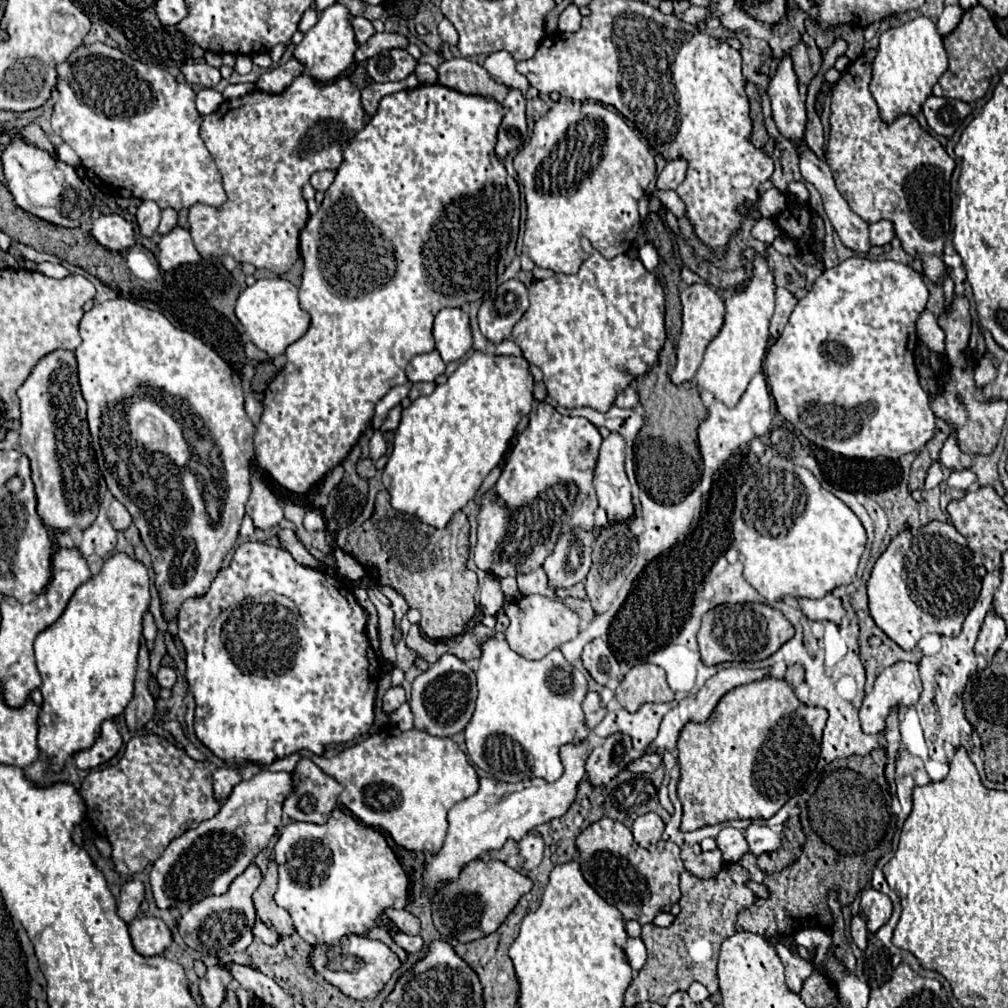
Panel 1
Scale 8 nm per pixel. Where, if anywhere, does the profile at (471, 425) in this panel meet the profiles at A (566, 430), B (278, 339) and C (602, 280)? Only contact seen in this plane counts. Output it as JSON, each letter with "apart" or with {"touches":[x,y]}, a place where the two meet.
{"A":{"touches":[508,451]},"B":"apart","C":{"touches":[525,359]}}

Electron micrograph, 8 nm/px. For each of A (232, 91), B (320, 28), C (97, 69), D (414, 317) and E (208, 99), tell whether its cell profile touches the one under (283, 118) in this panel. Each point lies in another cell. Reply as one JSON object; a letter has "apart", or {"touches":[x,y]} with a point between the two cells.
{"A":{"touches":[241,95]},"B":{"touches":[320,80]},"C":{"touches":[216,167]},"D":{"touches":[348,144]},"E":{"touches":[214,111]}}

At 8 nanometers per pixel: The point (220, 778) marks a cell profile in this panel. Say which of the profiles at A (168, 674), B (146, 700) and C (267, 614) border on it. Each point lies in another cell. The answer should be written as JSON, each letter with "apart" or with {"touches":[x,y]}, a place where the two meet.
{"A":"apart","B":"apart","C":{"touches":[232,764]}}

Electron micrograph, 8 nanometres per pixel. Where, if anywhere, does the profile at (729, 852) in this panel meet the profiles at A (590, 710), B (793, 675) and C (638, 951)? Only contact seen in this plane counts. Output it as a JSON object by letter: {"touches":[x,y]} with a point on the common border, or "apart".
{"A":"apart","B":"apart","C":"apart"}

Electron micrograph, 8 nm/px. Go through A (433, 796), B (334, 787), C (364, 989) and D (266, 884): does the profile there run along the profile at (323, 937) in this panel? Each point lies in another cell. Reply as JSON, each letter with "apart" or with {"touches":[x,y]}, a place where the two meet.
{"A":{"touches":[361,821]},"B":{"touches":[316,823]},"C":{"touches":[339,941]},"D":{"touches":[274,894]}}

